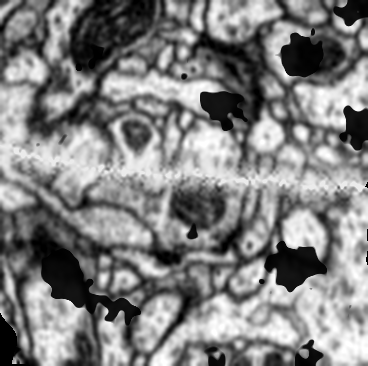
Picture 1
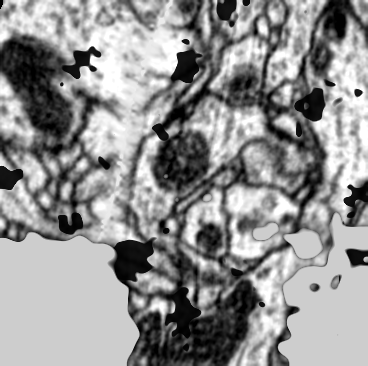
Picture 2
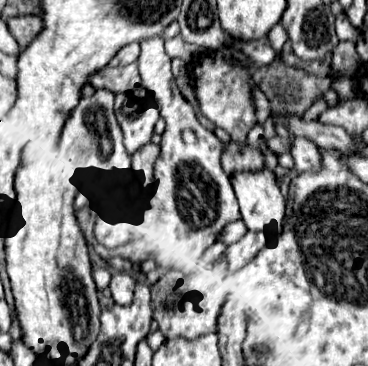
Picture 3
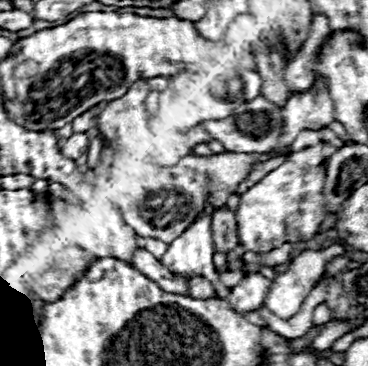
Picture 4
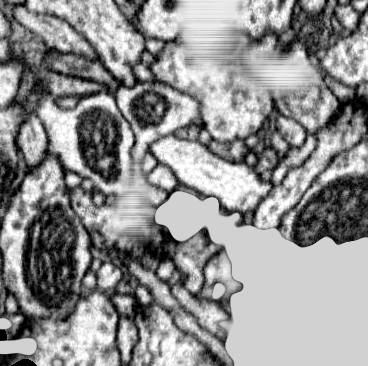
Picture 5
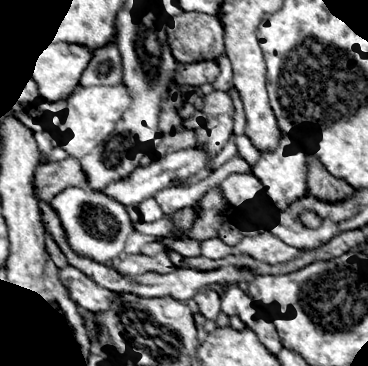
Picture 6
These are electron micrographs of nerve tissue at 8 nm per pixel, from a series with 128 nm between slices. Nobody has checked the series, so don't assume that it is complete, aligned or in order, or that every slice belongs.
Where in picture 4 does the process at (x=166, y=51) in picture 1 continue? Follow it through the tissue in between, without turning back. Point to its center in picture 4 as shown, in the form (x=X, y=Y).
(x=350, y=168)

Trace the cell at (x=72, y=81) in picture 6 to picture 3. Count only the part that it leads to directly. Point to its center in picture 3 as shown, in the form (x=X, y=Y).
(x=109, y=0)

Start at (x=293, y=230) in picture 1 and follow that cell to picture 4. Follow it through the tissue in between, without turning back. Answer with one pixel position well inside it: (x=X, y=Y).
(x=192, y=252)

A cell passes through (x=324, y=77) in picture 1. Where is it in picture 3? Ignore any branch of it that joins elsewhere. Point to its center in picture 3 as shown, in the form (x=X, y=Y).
(x=310, y=23)

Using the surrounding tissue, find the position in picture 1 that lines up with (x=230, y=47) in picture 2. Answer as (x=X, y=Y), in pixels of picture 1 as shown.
(x=193, y=327)

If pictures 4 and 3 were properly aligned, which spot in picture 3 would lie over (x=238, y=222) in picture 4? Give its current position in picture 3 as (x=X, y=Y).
(x=223, y=129)

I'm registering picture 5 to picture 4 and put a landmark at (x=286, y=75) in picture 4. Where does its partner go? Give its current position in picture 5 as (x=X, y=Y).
(x=102, y=73)

